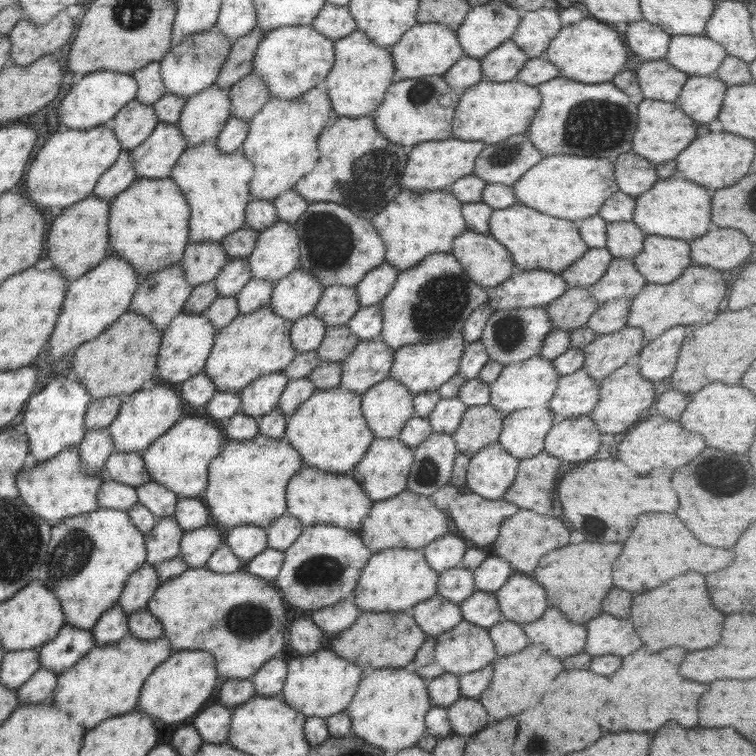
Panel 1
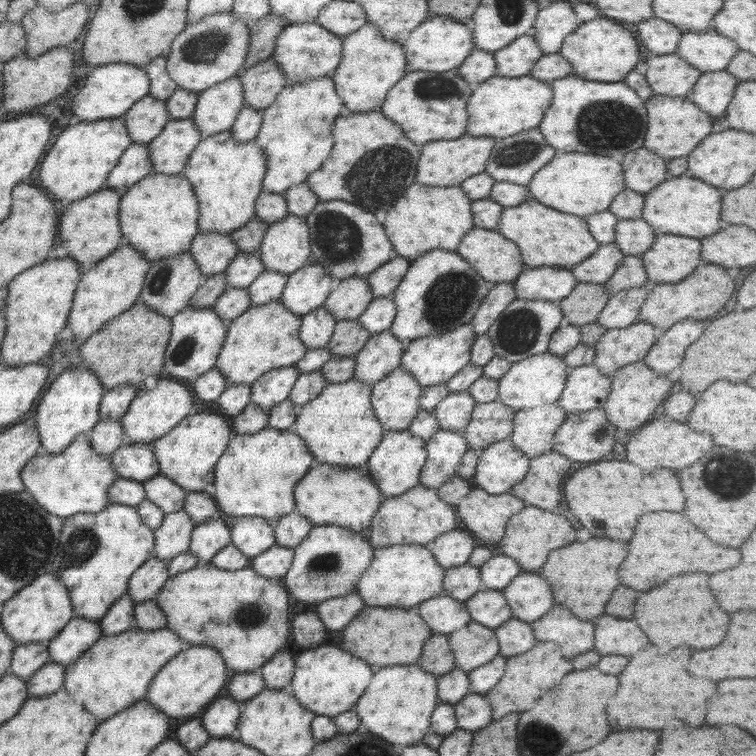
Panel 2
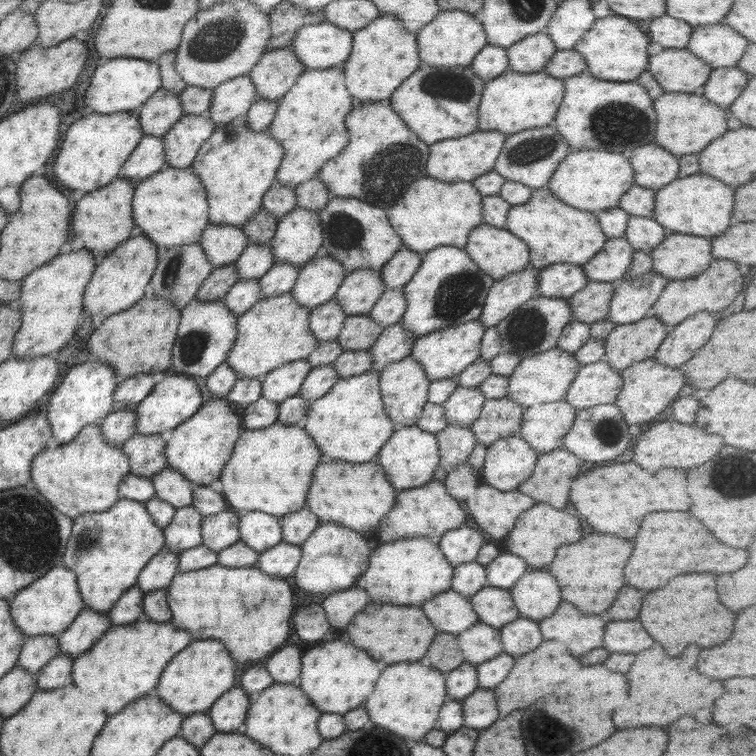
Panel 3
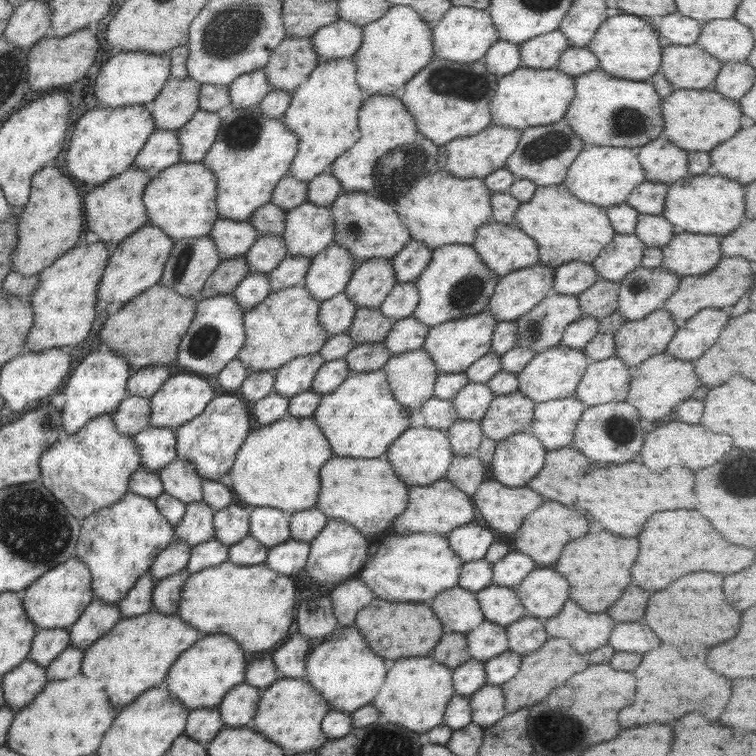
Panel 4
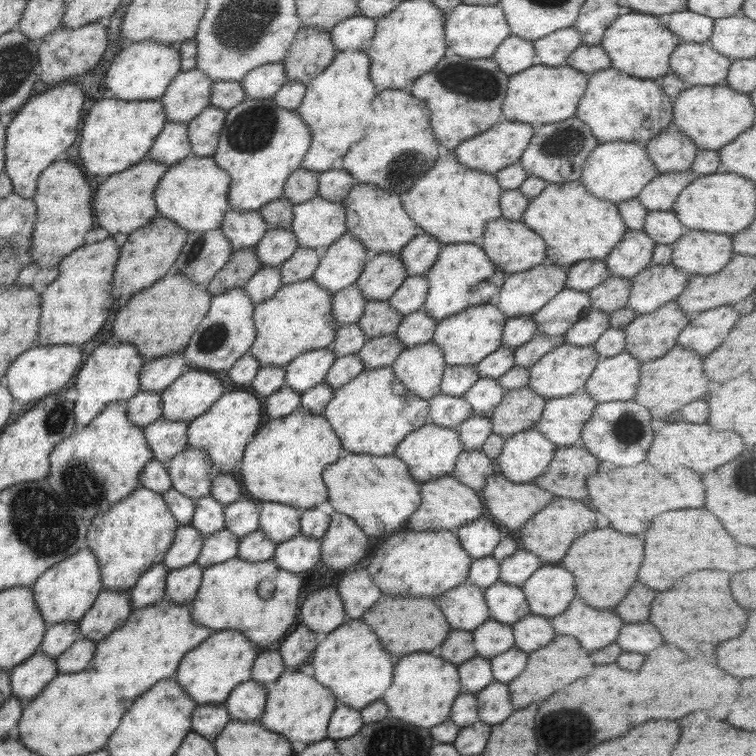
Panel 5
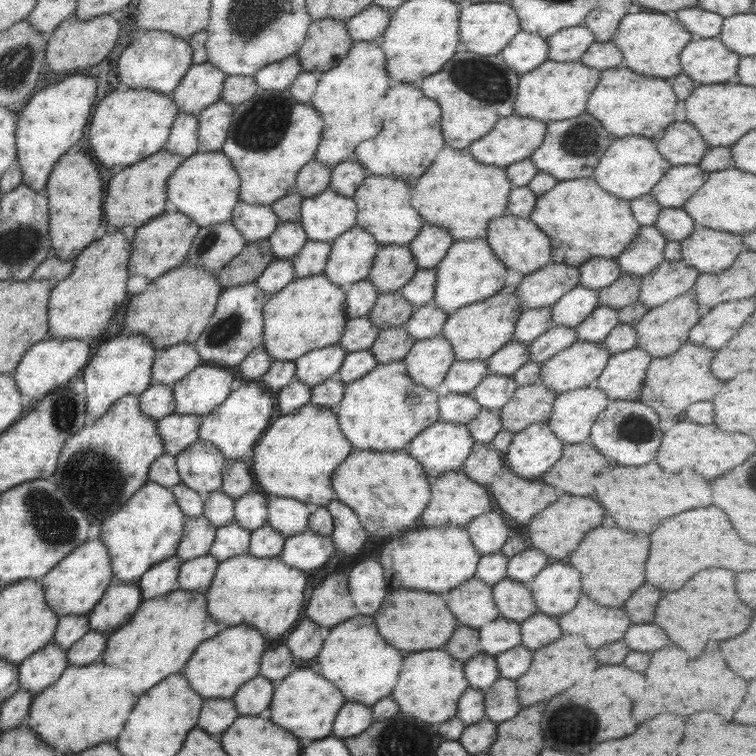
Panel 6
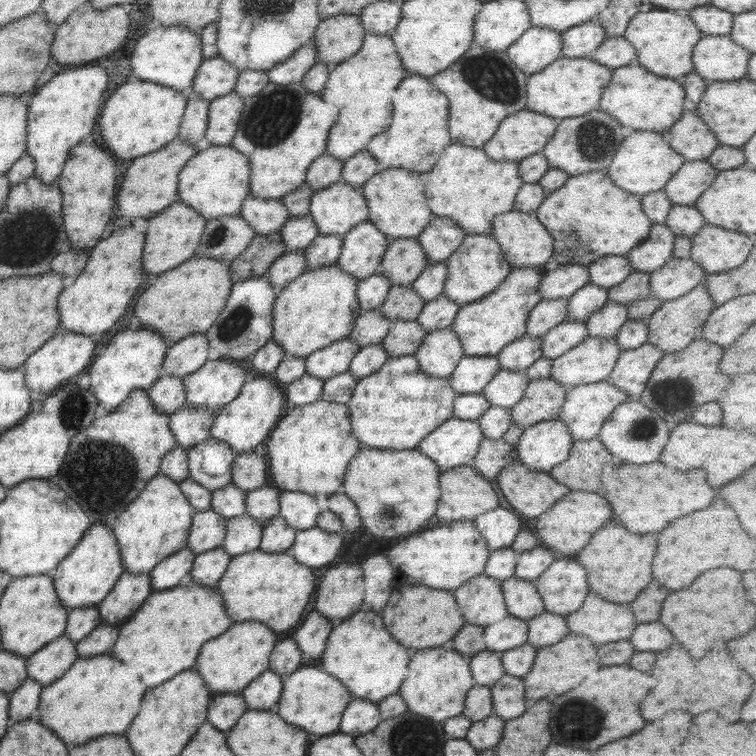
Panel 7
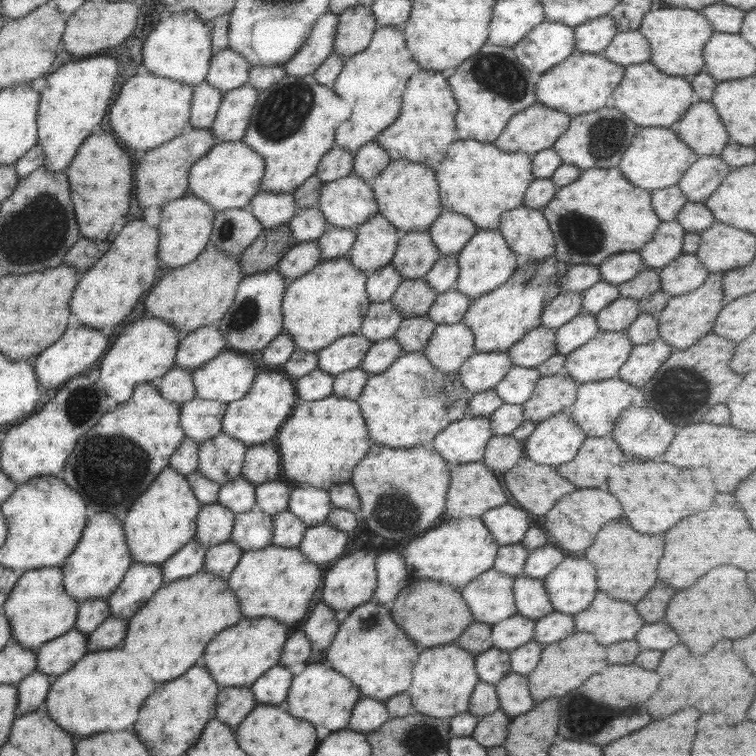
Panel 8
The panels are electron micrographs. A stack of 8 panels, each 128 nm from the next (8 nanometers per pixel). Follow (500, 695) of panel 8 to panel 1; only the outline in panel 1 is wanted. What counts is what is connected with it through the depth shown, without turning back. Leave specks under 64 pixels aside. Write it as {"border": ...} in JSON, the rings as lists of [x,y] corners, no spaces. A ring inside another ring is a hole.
{"border":[[[459,697],[446,707],[446,715],[452,734],[468,739],[487,724],[483,705],[472,698]]]}

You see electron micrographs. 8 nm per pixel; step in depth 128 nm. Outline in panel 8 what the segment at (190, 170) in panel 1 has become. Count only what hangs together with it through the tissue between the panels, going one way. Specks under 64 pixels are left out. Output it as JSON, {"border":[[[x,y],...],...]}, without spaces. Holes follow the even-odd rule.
{"border":[[[312,74],[305,76],[285,75],[279,82],[258,91],[257,102],[239,141],[254,150],[264,162],[260,190],[263,192],[291,193],[307,178],[315,174],[320,158],[333,146],[335,129],[350,115],[348,104],[333,89],[315,82]]]}

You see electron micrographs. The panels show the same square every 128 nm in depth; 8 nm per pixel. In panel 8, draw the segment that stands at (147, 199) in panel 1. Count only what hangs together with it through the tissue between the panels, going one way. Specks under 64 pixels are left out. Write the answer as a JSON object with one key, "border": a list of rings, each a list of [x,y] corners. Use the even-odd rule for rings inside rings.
{"border":[[[218,141],[188,172],[187,194],[203,200],[217,211],[243,209],[260,190],[264,162],[249,146],[241,141]]]}

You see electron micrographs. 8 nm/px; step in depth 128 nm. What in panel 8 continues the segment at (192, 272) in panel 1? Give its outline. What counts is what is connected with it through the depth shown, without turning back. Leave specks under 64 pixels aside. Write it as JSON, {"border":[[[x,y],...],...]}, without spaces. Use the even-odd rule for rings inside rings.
{"border":[[[258,191],[245,206],[261,223],[262,228],[271,228],[287,224],[298,210],[291,193]]]}

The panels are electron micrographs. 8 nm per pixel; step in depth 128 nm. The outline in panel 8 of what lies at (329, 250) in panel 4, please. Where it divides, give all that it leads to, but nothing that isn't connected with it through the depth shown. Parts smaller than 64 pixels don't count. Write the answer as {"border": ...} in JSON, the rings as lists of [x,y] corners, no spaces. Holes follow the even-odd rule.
{"border":[[[379,213],[355,228],[356,240],[345,254],[350,263],[365,273],[388,264],[395,252],[400,232]]]}

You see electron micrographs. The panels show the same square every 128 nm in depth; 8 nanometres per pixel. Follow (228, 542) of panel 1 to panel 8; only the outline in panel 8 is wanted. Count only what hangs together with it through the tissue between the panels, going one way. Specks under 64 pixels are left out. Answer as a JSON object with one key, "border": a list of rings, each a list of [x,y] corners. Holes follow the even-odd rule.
{"border":[[[295,487],[289,495],[287,512],[307,527],[321,525],[332,510],[328,492],[313,487]]]}

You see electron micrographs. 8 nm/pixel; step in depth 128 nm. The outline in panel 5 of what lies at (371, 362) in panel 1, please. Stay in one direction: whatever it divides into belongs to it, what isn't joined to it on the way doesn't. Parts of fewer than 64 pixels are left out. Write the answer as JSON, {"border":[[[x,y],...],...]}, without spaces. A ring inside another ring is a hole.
{"border":[[[417,310],[402,316],[393,335],[405,347],[425,344],[432,337],[436,320],[426,312]]]}

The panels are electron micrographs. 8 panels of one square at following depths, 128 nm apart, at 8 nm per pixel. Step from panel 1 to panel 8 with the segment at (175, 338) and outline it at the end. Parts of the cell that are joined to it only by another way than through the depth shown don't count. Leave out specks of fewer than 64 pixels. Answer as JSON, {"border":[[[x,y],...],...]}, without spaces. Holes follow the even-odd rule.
{"border":[[[271,269],[241,279],[232,305],[218,320],[216,327],[224,338],[225,349],[236,353],[254,353],[282,332],[281,299],[289,280]]]}

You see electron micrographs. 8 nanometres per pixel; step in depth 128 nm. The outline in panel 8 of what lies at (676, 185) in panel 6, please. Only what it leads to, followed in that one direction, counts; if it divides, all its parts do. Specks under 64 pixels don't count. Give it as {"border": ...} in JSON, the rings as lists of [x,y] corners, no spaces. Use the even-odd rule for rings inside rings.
{"border":[[[699,155],[675,185],[689,202],[703,203],[721,185],[730,169],[721,157]]]}

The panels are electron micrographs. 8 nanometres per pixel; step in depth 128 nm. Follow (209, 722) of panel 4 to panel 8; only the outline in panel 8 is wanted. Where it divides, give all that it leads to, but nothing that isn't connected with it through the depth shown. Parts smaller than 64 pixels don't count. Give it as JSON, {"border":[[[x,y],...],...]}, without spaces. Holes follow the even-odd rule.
{"border":[[[220,687],[215,701],[214,718],[235,731],[256,705],[256,698],[248,688]]]}

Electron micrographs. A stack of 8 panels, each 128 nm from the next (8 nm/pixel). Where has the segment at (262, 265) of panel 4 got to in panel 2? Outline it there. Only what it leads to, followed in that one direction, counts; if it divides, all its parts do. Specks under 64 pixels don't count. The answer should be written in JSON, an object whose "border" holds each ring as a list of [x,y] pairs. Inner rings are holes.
{"border":[[[237,253],[222,272],[226,288],[245,289],[249,283],[264,271],[257,253]]]}

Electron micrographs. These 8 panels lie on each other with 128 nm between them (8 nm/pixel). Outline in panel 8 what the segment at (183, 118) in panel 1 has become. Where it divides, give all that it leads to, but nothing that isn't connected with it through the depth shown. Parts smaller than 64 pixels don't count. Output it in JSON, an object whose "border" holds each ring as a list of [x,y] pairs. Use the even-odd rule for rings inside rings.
{"border":[[[324,12],[313,23],[304,45],[283,64],[286,75],[305,76],[312,72],[332,53],[333,37],[338,14]]]}

